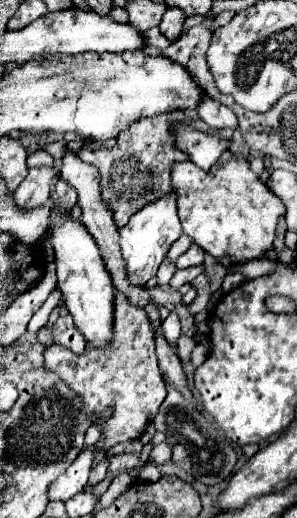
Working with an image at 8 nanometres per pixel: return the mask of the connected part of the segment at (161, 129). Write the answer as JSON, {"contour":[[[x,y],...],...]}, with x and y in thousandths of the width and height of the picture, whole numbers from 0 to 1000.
{"contour":[[[572,216],[572,220],[539,220],[525,228],[485,228],[451,236],[424,255],[411,255],[391,266],[391,282],[370,290],[263,290],[256,301],[276,313],[316,317],[337,332],[337,347],[343,347],[343,386],[357,386],[357,394],[370,394],[370,405],[384,409],[384,432],[391,440],[411,440],[438,417],[478,402],[478,394],[505,394],[512,386],[532,386],[532,378],[579,371],[572,359],[572,317],[586,309],[633,309],[633,301],[599,290],[586,282],[586,259],[572,255],[579,239],[593,236],[626,236],[640,239],[653,251],[687,251],[694,259],[727,259],[747,263],[754,270],[781,266],[774,247],[761,251],[721,251],[707,243],[694,243],[680,232],[653,236],[640,232],[620,216]]]}

